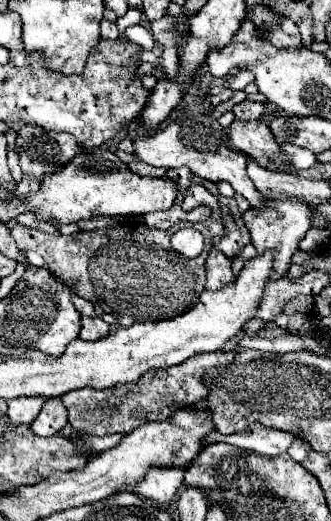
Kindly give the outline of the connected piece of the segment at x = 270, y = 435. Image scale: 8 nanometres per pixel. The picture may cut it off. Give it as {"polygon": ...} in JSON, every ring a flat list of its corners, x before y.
{"polygon":[[256,422,250,428,246,428,244,432,230,434,230,436,212,432,210,438,204,438,204,444,210,444,210,442,226,442,226,444,232,444,232,446,238,446,242,450,250,450,256,454,278,456,290,448,290,444,294,442,294,436,290,436,288,432,282,432,282,430,266,428,260,422]]}

